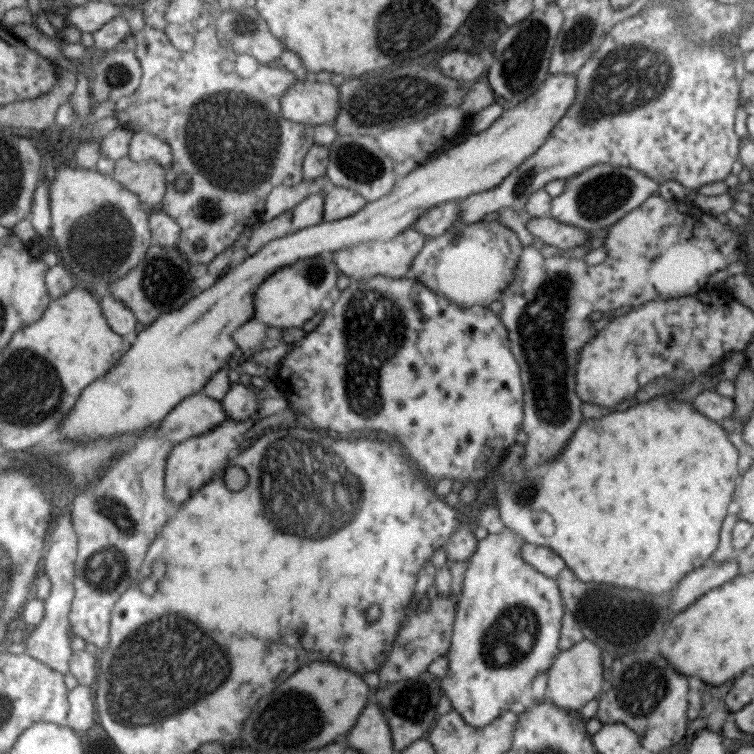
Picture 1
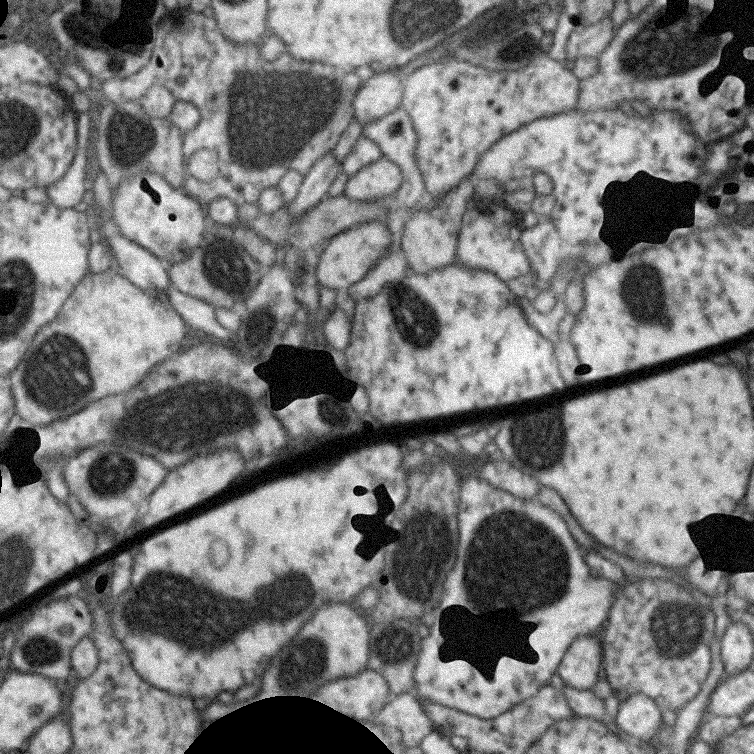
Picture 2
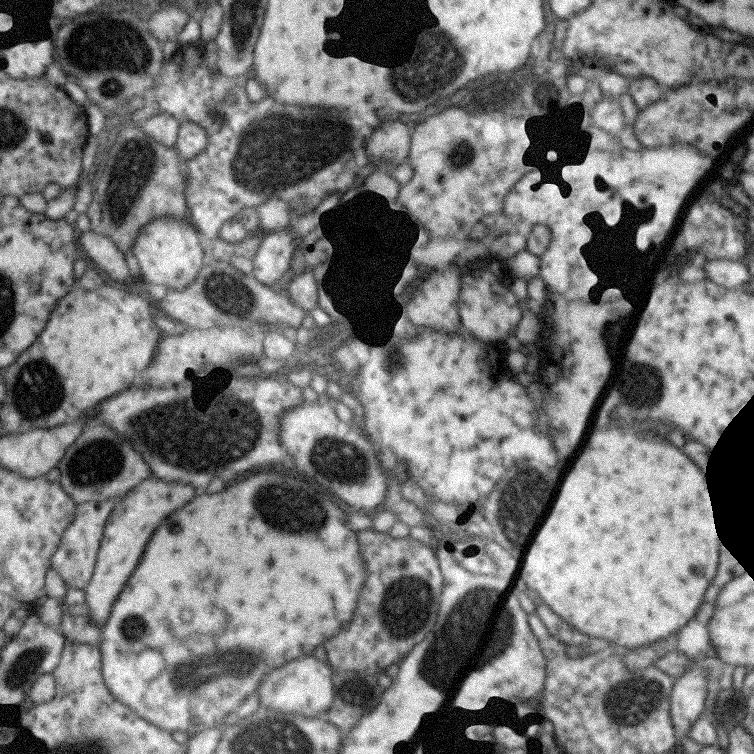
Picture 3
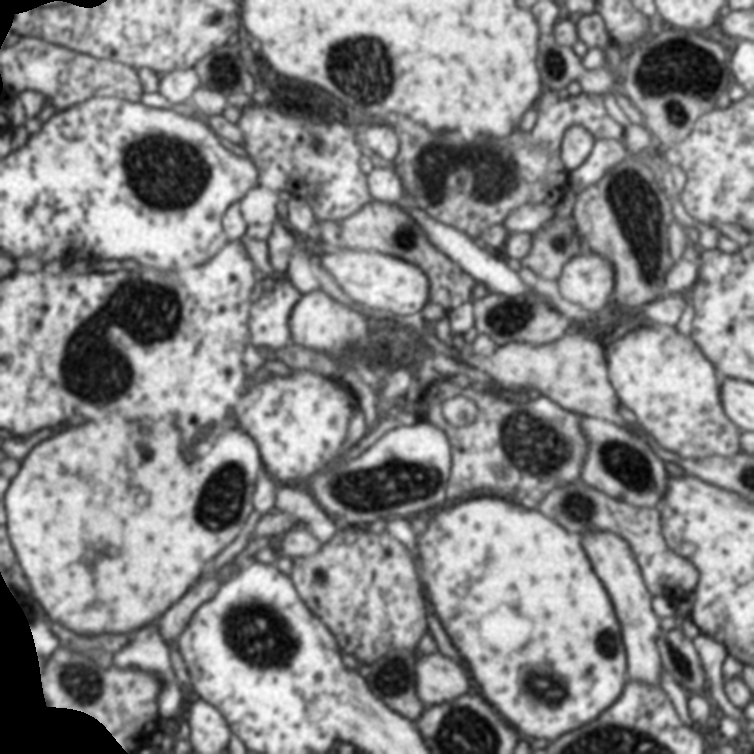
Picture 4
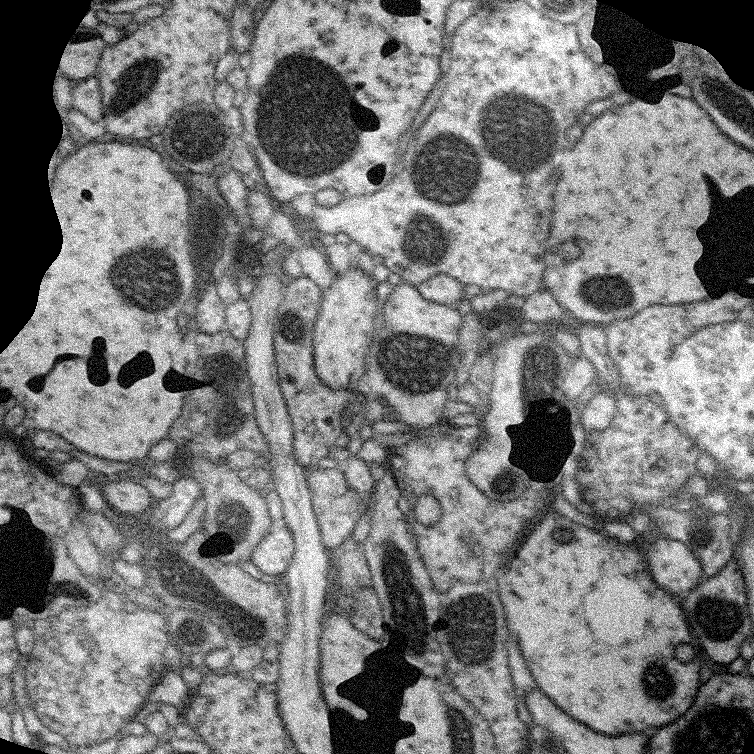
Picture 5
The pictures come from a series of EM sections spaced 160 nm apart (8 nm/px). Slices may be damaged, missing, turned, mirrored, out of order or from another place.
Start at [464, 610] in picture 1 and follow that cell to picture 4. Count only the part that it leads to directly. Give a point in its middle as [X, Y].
[255, 651]

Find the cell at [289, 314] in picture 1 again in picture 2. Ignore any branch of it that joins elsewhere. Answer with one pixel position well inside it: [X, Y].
[351, 254]

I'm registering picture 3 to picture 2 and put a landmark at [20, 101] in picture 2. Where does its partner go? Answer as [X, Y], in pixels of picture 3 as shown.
[22, 108]

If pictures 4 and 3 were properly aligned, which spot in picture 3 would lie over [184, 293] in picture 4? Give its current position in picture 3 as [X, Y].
[589, 317]

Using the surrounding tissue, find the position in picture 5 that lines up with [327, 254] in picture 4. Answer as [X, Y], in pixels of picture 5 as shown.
[328, 307]

